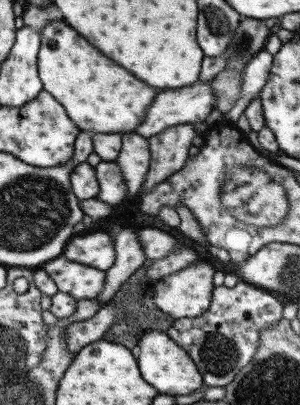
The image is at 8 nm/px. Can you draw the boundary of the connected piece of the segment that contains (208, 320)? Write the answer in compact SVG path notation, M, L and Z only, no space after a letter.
M243 281L231 288L216 286L211 304L202 315L174 320L166 334L195 361L206 386L225 387L256 355L260 331L270 329L282 318L282 303L273 293Z

